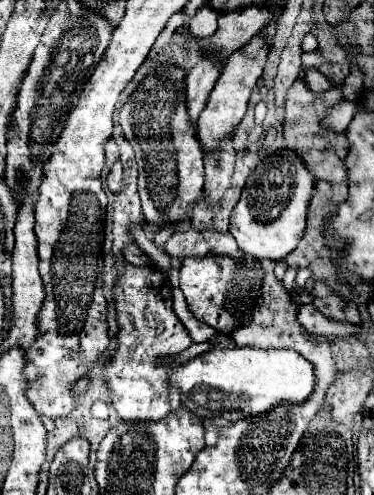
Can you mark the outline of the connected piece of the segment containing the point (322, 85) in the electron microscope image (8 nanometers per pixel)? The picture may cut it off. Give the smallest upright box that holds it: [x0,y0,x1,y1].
[301,67,329,93]

